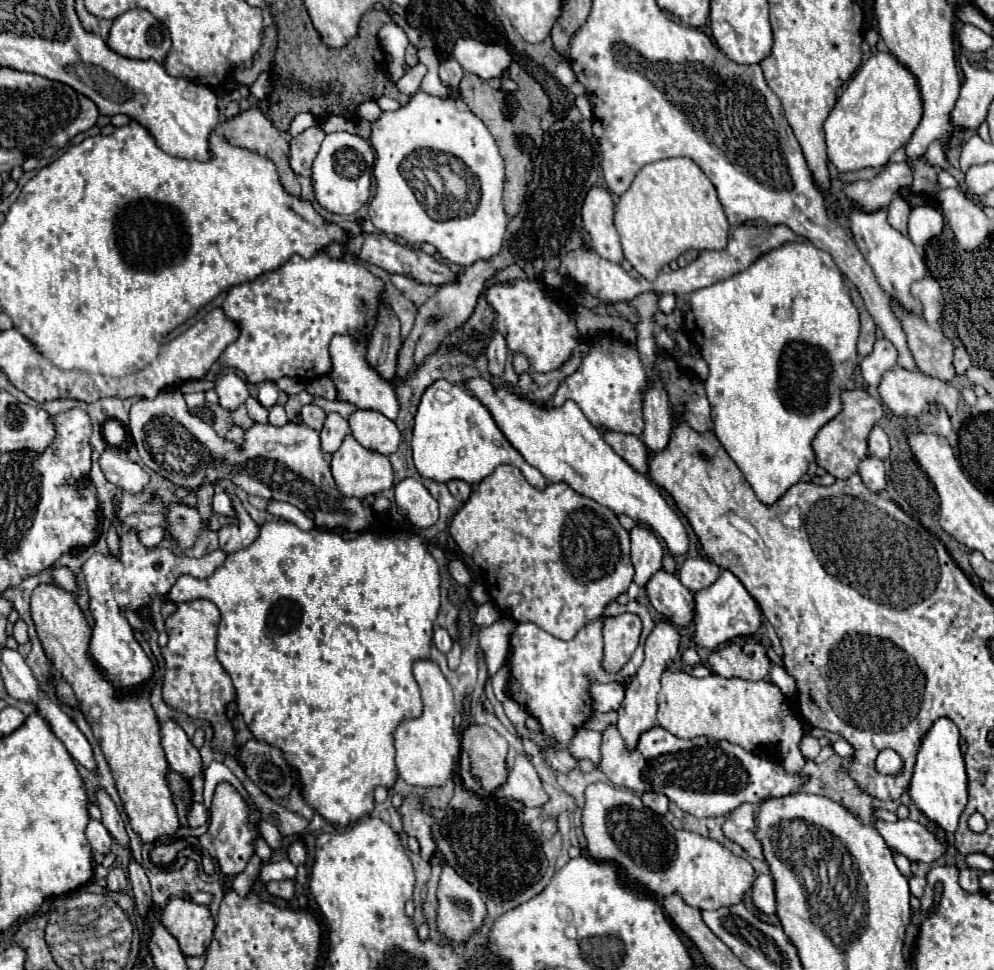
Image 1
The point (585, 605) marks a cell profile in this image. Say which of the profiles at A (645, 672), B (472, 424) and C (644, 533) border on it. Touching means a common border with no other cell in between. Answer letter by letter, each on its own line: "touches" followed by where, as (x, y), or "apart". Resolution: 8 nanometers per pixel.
A: apart
B: touches (520, 473)
C: touches (630, 558)

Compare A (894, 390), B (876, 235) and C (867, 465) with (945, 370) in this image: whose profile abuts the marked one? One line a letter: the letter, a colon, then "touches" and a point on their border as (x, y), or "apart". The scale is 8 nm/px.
A: touches (934, 377)
B: touches (906, 310)
C: apart

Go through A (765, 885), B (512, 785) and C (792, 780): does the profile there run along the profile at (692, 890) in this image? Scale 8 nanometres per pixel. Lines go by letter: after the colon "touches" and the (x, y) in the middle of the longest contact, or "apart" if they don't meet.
A: touches (752, 885)
B: apart
C: touches (633, 792)

